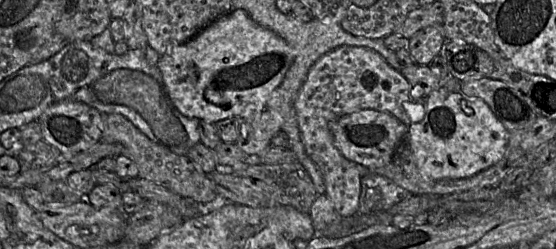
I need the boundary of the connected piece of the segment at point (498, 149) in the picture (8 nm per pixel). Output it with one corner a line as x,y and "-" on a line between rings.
437,90
425,99
423,119
408,127
407,142
419,173
430,180
471,177
503,157
510,132
480,98
469,98
461,92

